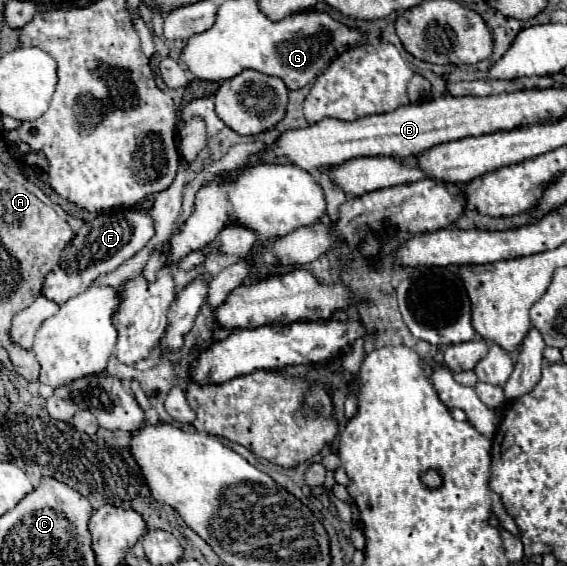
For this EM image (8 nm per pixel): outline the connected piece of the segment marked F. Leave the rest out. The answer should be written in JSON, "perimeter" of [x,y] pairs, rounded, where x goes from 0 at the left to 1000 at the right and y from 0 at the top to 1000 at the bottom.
{"perimeter":[[[205,366],[176,376],[169,387],[148,394],[134,412],[134,422],[109,443],[106,465],[81,486],[74,518],[99,535],[148,518],[176,486],[198,482],[219,461],[233,458],[272,419],[272,387],[261,369],[250,366]]]}

